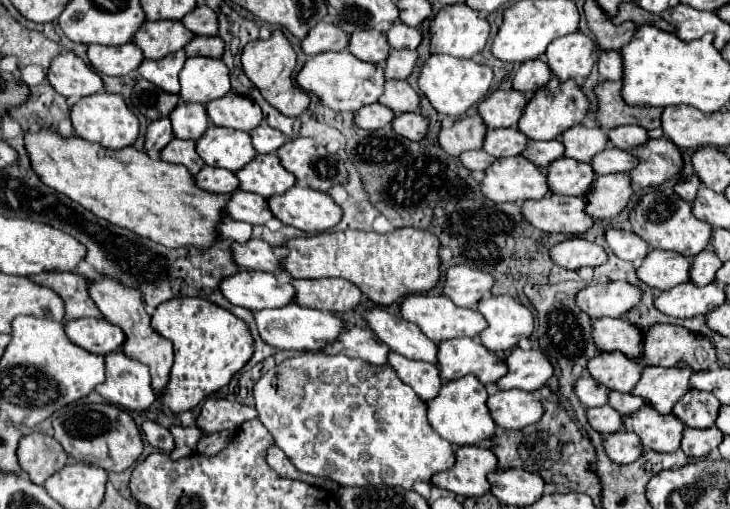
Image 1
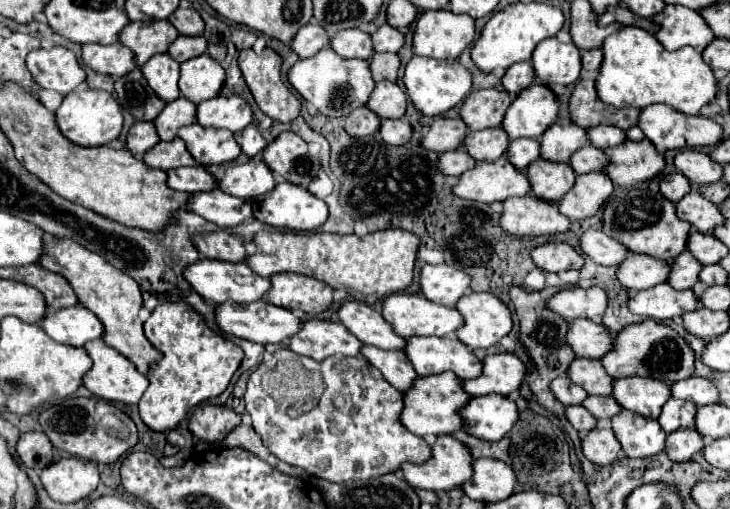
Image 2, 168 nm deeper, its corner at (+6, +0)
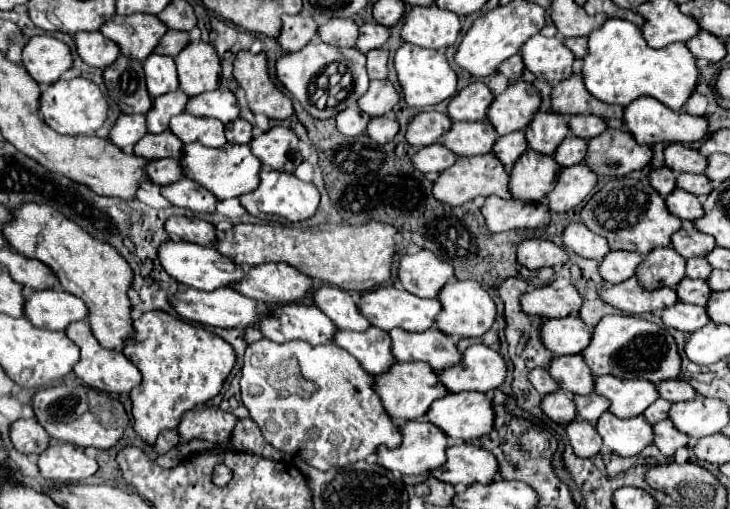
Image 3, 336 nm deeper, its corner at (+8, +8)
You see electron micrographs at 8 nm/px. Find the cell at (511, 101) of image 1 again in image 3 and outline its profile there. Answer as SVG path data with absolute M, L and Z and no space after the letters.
M474 82L452 98L448 106L448 114L452 122L458 122L458 120L482 122L486 120L486 112L492 100L494 100L494 94L490 92L490 88L482 82Z

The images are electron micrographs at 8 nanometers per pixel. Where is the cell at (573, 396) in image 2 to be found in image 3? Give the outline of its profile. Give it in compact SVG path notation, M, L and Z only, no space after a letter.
M536 368L536 370L532 370L532 372L528 374L528 378L530 378L530 382L534 384L534 388L536 388L542 396L560 390L560 384L558 384L558 382L544 370L544 368Z

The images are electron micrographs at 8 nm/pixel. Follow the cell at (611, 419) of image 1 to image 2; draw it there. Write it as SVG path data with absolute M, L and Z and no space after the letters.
M566 406L564 416L580 432L580 436L584 436L592 428L596 428L596 418L592 418L592 414L588 414L588 410L584 406Z

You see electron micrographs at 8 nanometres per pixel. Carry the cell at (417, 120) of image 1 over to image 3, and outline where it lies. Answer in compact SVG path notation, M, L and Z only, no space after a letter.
M390 116L372 118L368 124L368 134L376 142L390 142L398 134L398 130L400 130L400 126L398 126L396 118L390 118Z

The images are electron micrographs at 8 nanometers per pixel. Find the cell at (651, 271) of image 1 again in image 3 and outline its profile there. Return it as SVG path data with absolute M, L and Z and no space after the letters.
M614 250L600 262L600 274L610 284L620 284L636 274L638 264L644 260L642 254Z

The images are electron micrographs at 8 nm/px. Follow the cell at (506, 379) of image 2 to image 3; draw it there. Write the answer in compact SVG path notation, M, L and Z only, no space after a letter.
M474 344L464 352L464 360L450 370L442 370L440 378L450 392L490 392L496 390L506 380L506 360L500 352Z

